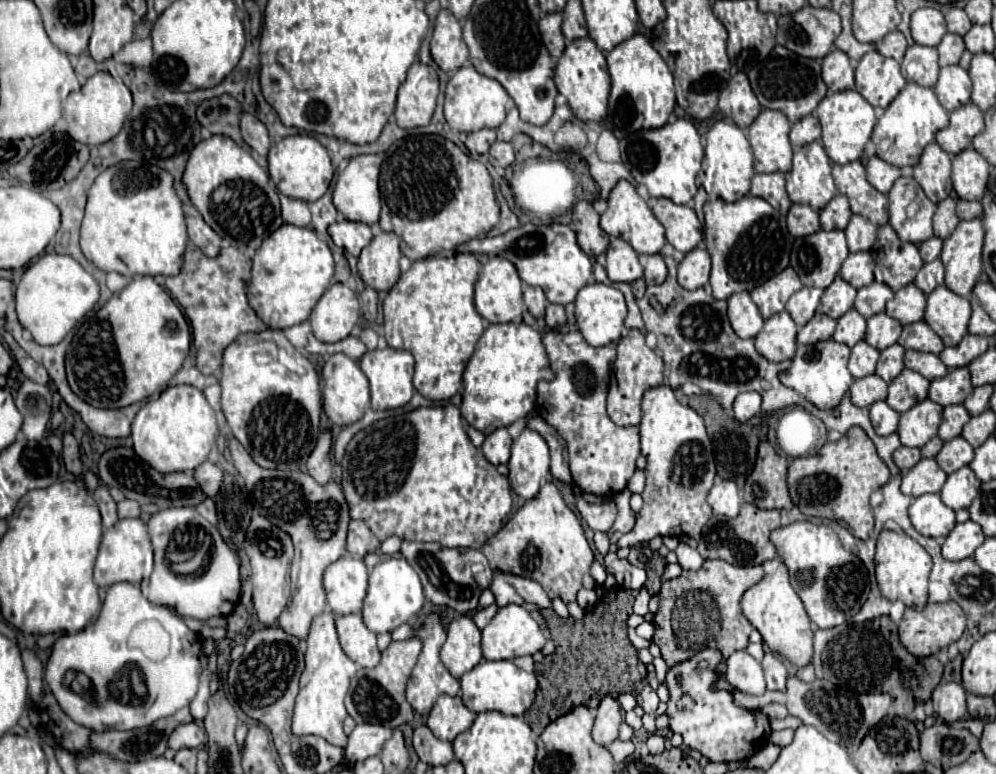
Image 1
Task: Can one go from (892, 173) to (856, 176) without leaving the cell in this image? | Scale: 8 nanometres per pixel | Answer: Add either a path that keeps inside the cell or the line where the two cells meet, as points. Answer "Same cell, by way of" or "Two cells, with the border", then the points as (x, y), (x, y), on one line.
Two cells, with the border (865, 162), (868, 182), (876, 190), (887, 195)

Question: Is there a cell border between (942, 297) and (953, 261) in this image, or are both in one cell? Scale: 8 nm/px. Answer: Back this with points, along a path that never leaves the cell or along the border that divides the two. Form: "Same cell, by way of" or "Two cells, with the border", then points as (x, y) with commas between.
Two cells, with the border (944, 283), (948, 288), (950, 288), (950, 290), (952, 290), (952, 292), (955, 292), (960, 296), (969, 297)

